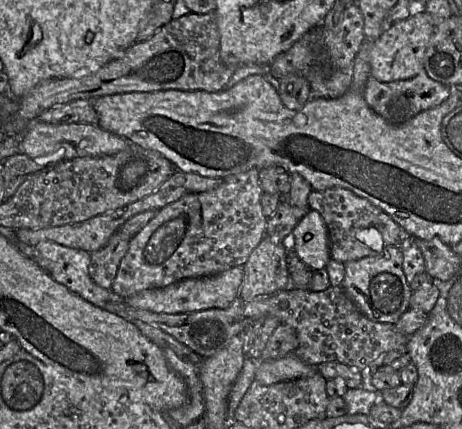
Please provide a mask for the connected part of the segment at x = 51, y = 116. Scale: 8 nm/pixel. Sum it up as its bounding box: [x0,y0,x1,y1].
[35,99,98,124]

